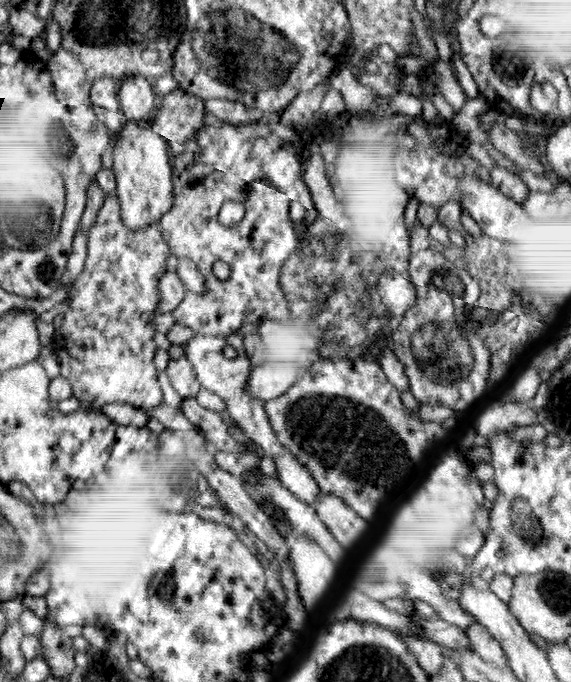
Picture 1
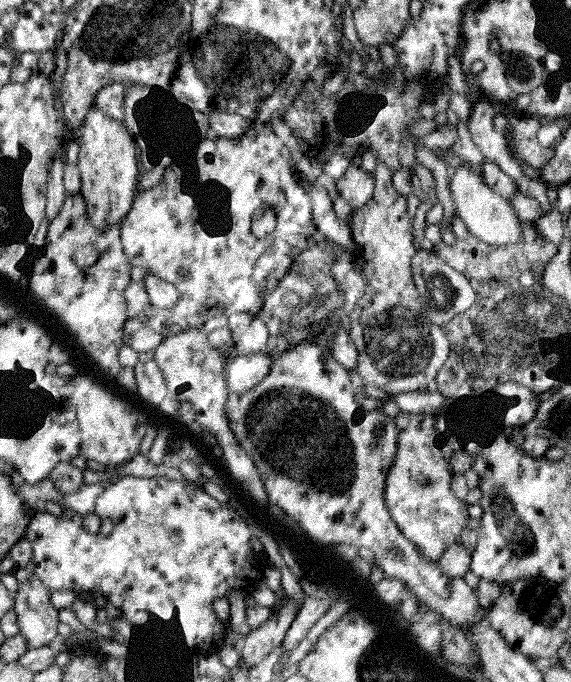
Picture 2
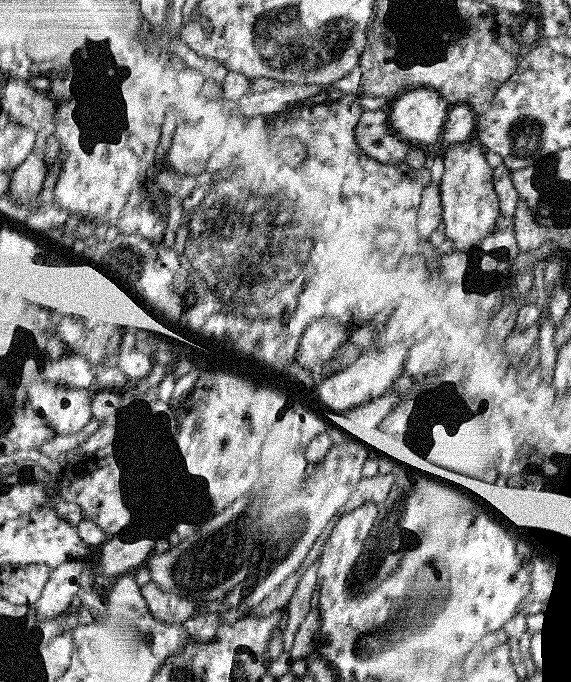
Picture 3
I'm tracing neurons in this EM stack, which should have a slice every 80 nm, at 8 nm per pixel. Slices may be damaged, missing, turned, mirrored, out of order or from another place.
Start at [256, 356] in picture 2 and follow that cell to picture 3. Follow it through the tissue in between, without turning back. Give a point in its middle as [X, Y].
[369, 375]

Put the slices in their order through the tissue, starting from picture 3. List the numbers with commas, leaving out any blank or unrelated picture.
3, 1, 2

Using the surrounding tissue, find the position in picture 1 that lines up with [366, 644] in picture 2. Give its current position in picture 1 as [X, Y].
[328, 660]

